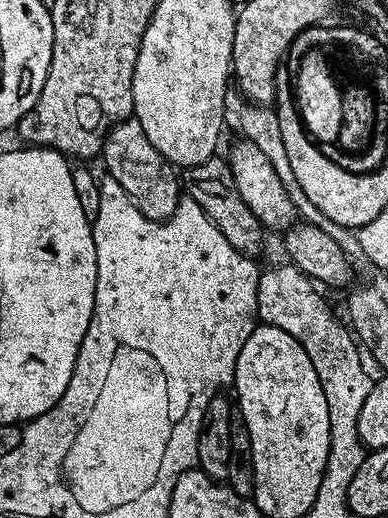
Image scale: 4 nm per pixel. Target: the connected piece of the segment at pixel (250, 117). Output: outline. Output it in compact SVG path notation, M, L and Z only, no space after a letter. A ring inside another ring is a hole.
M228 91L225 95L223 123L230 132L232 129L233 132L239 133L235 135L238 135L242 140L256 145L265 155L265 159L269 159L269 163L273 165L273 171L277 171L277 179L281 179L281 183L293 203L296 214L306 224L321 227L321 231L325 231L325 235L329 235L329 239L333 239L337 243L337 247L341 247L343 253L361 254L361 243L358 236L344 225L333 223L333 219L329 219L329 215L321 215L321 211L317 211L317 207L313 203L309 203L309 195L305 195L305 191L301 191L301 183L297 183L297 175L293 175L293 167L289 167L289 155L286 154L285 143L281 139L279 114L274 108L250 101L239 91Z

